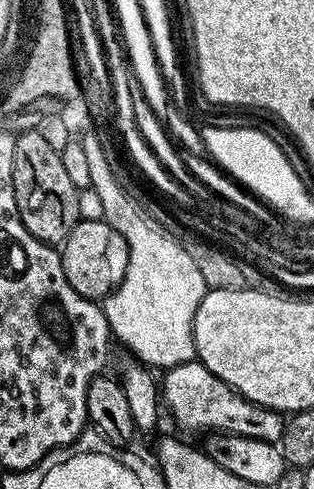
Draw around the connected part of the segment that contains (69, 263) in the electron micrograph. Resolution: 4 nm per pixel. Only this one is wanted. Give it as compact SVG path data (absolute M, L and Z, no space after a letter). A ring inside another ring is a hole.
M105 219L78 220L71 234L67 234L64 244L60 245L59 251L63 274L67 274L71 290L83 298L104 301L123 282L129 261L129 247L123 234L119 234L119 230L112 228Z

